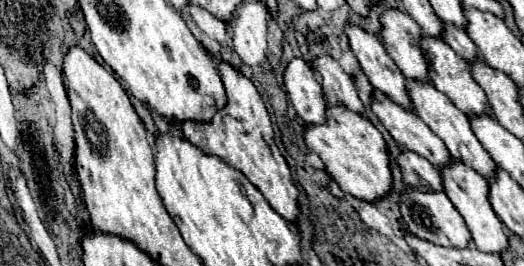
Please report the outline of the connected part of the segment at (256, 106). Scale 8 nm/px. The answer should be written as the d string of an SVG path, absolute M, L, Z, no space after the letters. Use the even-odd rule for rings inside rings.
M220 63L220 77L228 95L226 107L220 109L210 123L192 123L192 121L184 123L182 125L184 139L196 145L200 151L220 157L230 167L242 171L244 177L264 195L264 199L278 215L282 215L286 221L296 223L300 215L298 189L292 181L292 173L286 159L282 157L280 149L274 143L272 123L262 97L258 95L252 81L246 79L240 71L236 71L228 63Z

